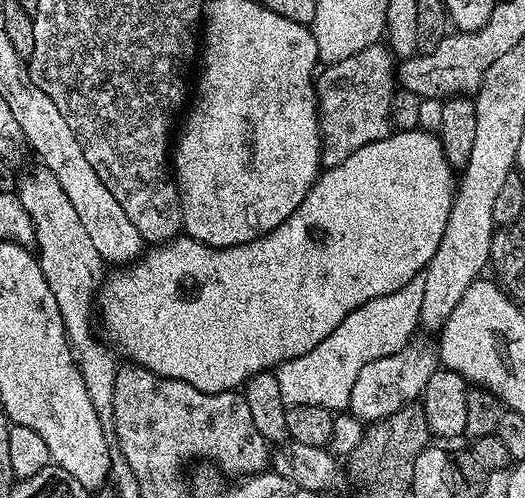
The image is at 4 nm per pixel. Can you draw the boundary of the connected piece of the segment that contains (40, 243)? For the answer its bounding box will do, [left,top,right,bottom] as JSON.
[16,170,120,433]

